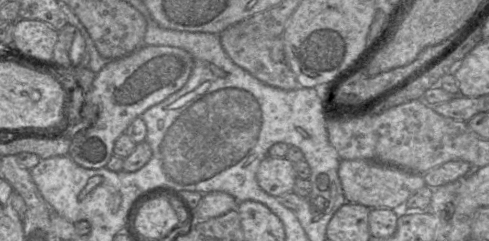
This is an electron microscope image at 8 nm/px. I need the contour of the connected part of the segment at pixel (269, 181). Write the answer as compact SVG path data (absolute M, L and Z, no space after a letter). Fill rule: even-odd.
M267 155L258 167L256 178L265 192L274 197L280 197L293 191L297 174L294 163L286 157Z

